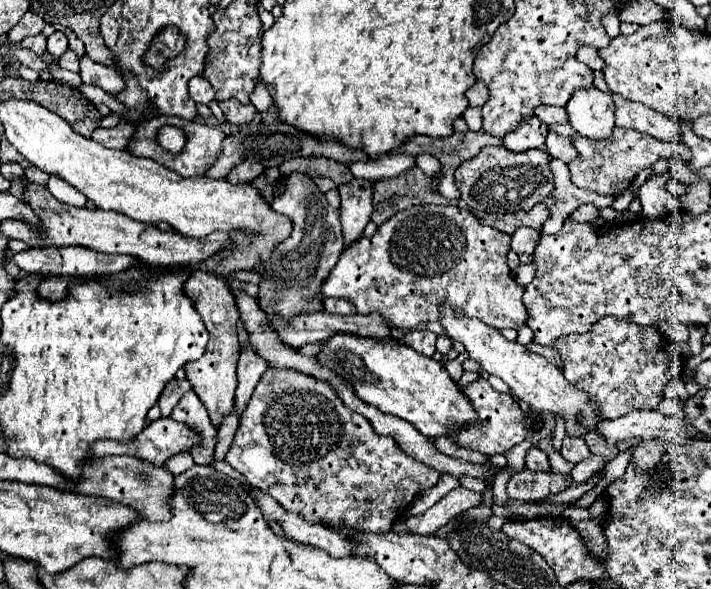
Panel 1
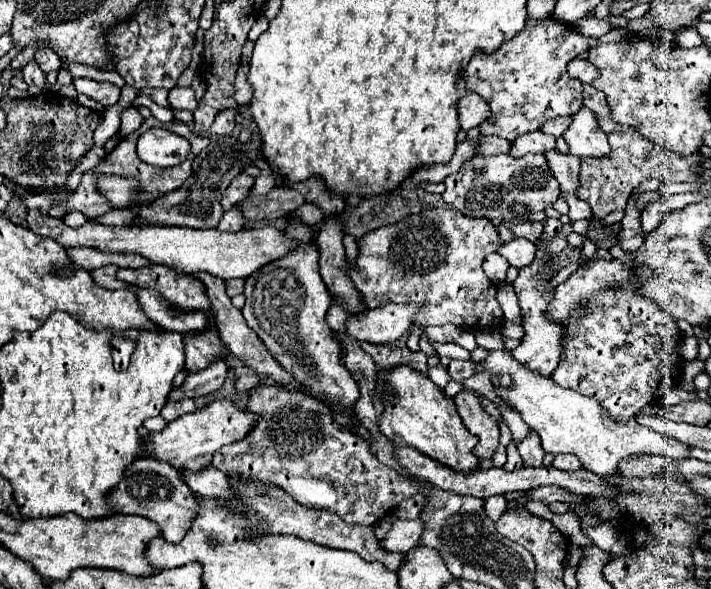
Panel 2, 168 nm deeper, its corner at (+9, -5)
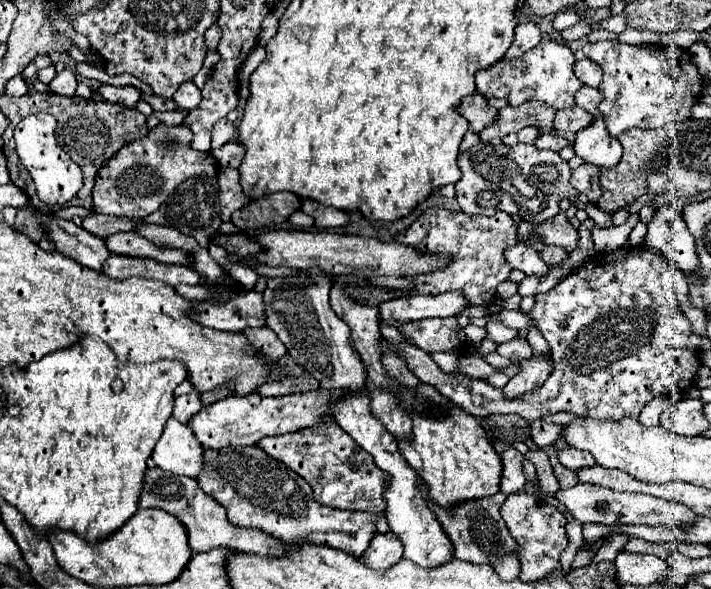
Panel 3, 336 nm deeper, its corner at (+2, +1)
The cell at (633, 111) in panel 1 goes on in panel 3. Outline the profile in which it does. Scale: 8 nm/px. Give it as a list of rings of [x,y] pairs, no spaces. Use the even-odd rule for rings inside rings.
[[[581,86],[575,94],[575,104],[583,110],[587,110],[589,114],[593,114],[595,118],[601,118],[603,114],[599,112],[597,104],[603,100],[603,94],[599,92],[599,88],[591,88],[591,86]]]

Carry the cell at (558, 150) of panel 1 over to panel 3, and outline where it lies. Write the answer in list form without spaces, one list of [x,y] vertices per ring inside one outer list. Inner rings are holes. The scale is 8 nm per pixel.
[[[581,164],[579,168],[571,170],[571,186],[579,192],[587,194],[589,202],[597,202],[601,196],[599,190],[599,168],[593,164]]]

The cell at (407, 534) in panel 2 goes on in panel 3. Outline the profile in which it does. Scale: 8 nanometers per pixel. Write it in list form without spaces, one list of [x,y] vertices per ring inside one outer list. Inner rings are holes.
[[[387,532],[387,534],[377,534],[371,540],[361,560],[375,570],[385,570],[393,566],[397,560],[401,560],[401,556],[403,556],[403,542],[393,532]]]

